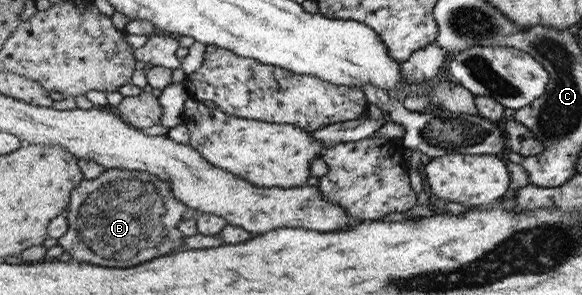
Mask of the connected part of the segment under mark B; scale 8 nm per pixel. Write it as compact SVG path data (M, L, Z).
M114 167L108 169L99 179L86 179L76 187L69 209L70 230L59 243L66 251L77 257L76 261L87 261L103 267L137 267L141 263L163 257L171 251L177 251L185 238L177 229L179 221L195 219L199 215L197 209L187 207L173 195L172 187L158 175Z

